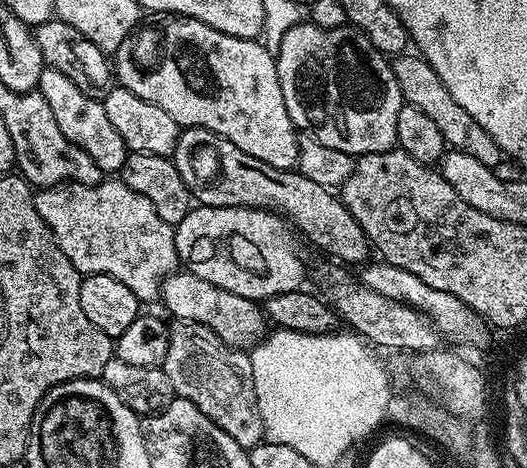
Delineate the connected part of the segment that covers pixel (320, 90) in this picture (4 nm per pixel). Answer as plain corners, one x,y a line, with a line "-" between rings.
302,21
282,37
282,45
275,52
276,68
278,69
278,81
282,85
282,101
286,101
286,113
290,113
290,121
296,126
297,132
311,135
314,141
322,145
330,145
330,149
342,149
342,153
353,157
369,155
370,153
382,153
393,150
397,146
396,134
398,133
398,113
406,105
402,97
402,89
398,85
398,77
394,77
389,56
382,54
367,37
364,32
357,31
351,25
345,25
338,29
322,29
311,21

